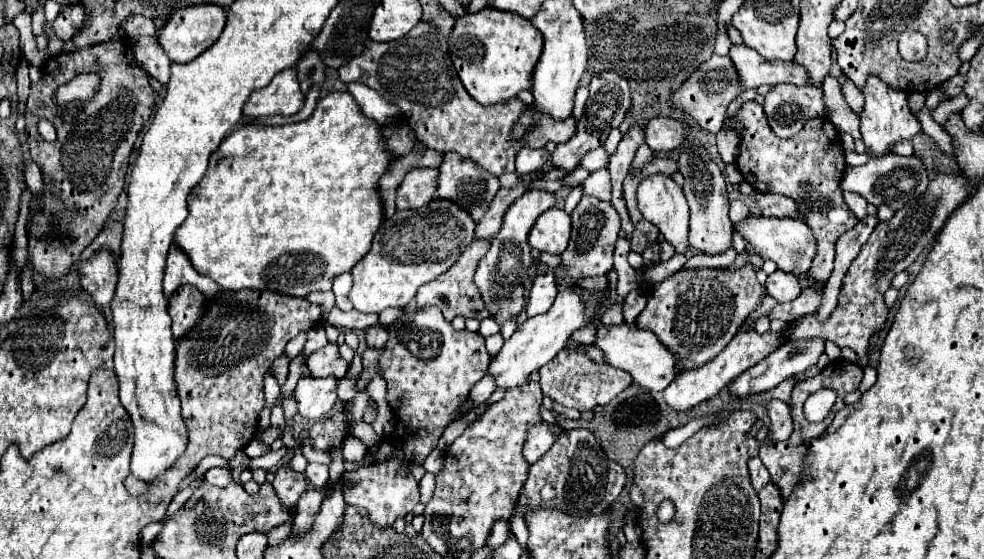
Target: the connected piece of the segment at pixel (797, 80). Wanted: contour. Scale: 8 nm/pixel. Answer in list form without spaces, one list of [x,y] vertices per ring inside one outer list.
[[[732,45],[730,59],[738,69],[740,81],[744,89],[760,87],[764,83],[792,83],[792,85],[808,85],[806,69],[796,61],[766,61],[762,55],[754,53],[754,49],[746,45]]]

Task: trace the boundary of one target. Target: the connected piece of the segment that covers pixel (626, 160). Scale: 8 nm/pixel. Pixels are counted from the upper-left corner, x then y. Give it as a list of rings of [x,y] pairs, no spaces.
[[[632,127],[628,135],[622,137],[616,153],[610,157],[610,163],[608,163],[608,171],[610,171],[610,177],[612,177],[612,207],[620,213],[622,217],[622,229],[630,235],[634,231],[634,225],[628,217],[628,211],[626,211],[626,205],[624,205],[624,197],[622,197],[622,181],[624,177],[628,175],[628,169],[630,169],[630,163],[634,159],[634,153],[638,149],[638,145],[644,143],[644,133],[642,129],[638,127]]]

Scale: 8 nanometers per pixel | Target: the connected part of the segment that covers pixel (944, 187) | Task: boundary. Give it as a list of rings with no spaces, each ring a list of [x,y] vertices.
[[[962,171],[958,173],[938,173],[926,193],[918,199],[914,205],[906,205],[894,213],[892,219],[880,221],[876,229],[872,231],[870,239],[860,249],[858,257],[852,261],[852,265],[846,271],[846,277],[842,279],[840,299],[836,311],[830,315],[826,323],[820,323],[816,315],[804,317],[804,321],[798,325],[798,329],[788,329],[784,333],[784,339],[812,339],[821,337],[833,341],[839,348],[849,347],[856,351],[858,361],[862,369],[868,365],[868,351],[870,351],[870,337],[882,329],[888,307],[884,305],[884,291],[890,287],[890,279],[906,271],[916,257],[932,243],[932,239],[938,235],[938,231],[944,227],[950,213],[966,201],[966,179],[962,177]]]

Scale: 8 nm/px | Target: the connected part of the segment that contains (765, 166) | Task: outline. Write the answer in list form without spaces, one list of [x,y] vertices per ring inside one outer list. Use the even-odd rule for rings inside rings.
[[[756,101],[742,103],[742,107],[732,117],[730,125],[732,129],[736,129],[738,125],[744,127],[736,157],[736,167],[744,175],[744,179],[760,193],[770,191],[794,199],[800,217],[804,217],[804,221],[812,229],[818,241],[818,253],[812,261],[812,267],[804,275],[814,279],[814,285],[810,285],[810,289],[822,291],[834,267],[838,237],[850,231],[858,223],[856,215],[844,203],[842,191],[838,191],[840,179],[846,169],[846,159],[838,129],[826,117],[816,117],[806,121],[806,125],[798,135],[790,139],[780,139],[770,129],[764,109]]]

